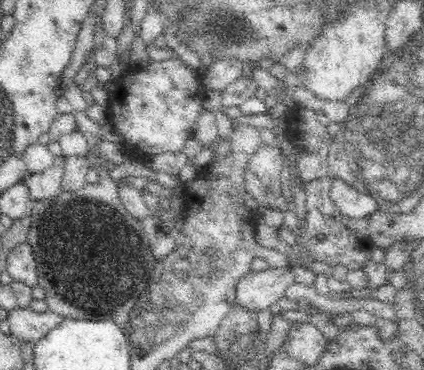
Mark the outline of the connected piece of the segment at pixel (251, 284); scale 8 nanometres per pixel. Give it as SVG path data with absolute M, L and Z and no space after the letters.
M283 265L279 270L269 267L262 272L250 271L243 276L235 291L237 306L255 313L269 310L295 283L295 276L289 267Z

